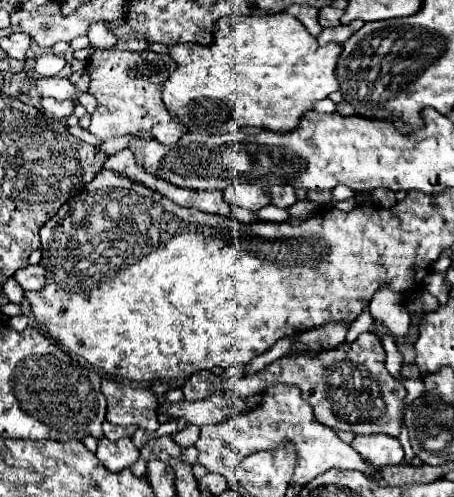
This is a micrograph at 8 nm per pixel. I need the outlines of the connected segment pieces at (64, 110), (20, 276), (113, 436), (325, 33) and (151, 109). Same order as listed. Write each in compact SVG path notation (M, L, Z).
M46 97L42 99L42 107L48 115L52 115L54 119L68 119L74 111L74 105L72 101L56 101L52 97Z
M28 265L16 271L14 279L24 287L24 291L38 291L44 287L44 267L42 265Z
M108 421L102 425L102 429L104 429L104 437L108 437L110 441L118 441L120 437L132 437L136 431L136 427L116 427Z
M338 25L334 29L322 29L322 33L316 37L320 45L328 45L330 41L338 41L338 43L344 43L350 35L352 35L352 27L350 25Z
M106 49L94 51L88 59L88 73L90 73L90 89L98 99L98 107L92 113L92 123L88 131L96 135L100 141L108 141L112 137L122 135L152 135L164 145L176 143L184 133L186 127L182 123L172 123L170 113L162 103L162 87L164 81L174 71L176 63L170 55L160 55L154 51L122 51L122 49Z

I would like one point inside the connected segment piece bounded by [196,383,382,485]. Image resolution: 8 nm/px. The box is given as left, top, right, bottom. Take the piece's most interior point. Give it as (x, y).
(221, 447)

